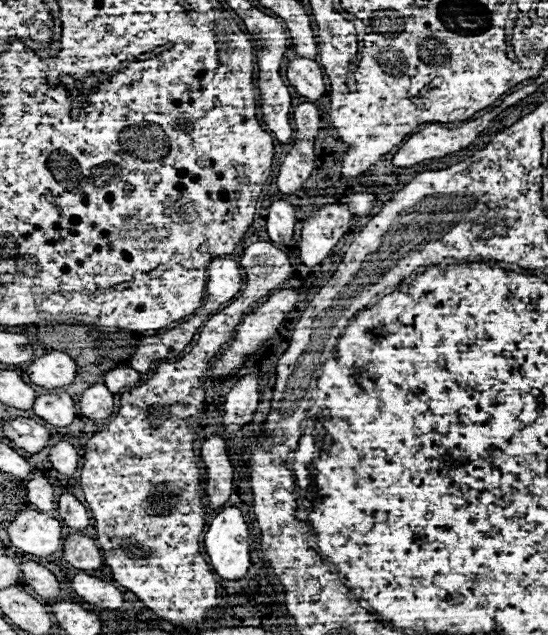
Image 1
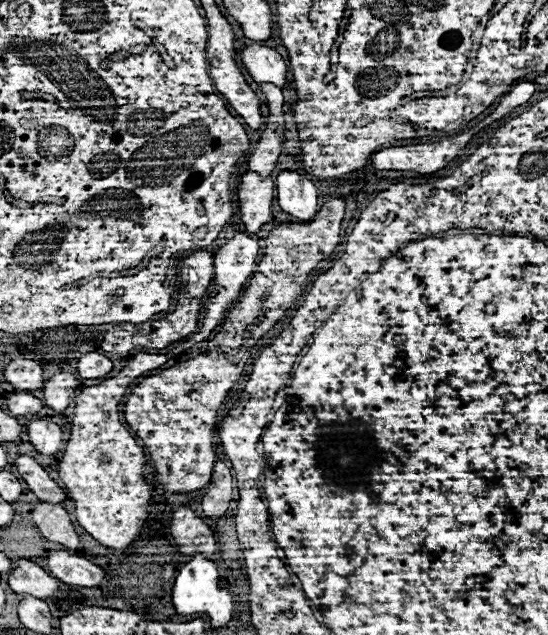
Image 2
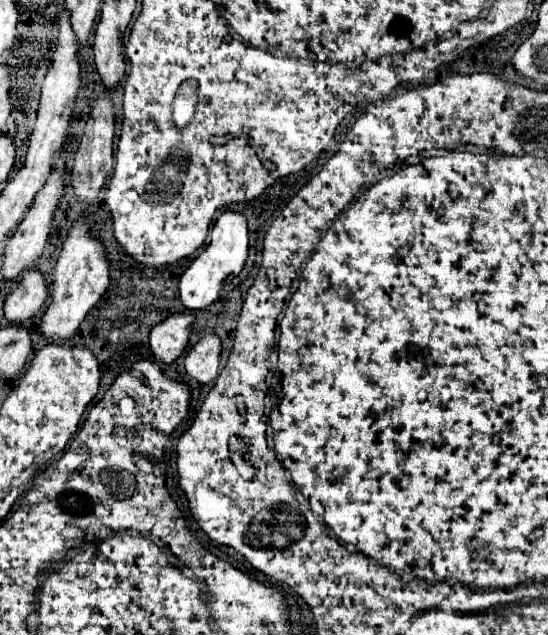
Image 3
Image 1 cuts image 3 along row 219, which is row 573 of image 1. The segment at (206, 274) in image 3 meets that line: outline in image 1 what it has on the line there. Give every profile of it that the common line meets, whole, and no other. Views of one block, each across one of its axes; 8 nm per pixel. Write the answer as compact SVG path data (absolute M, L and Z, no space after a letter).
M222 508L212 518L204 546L214 570L224 580L244 578L250 568L250 532L240 508Z

